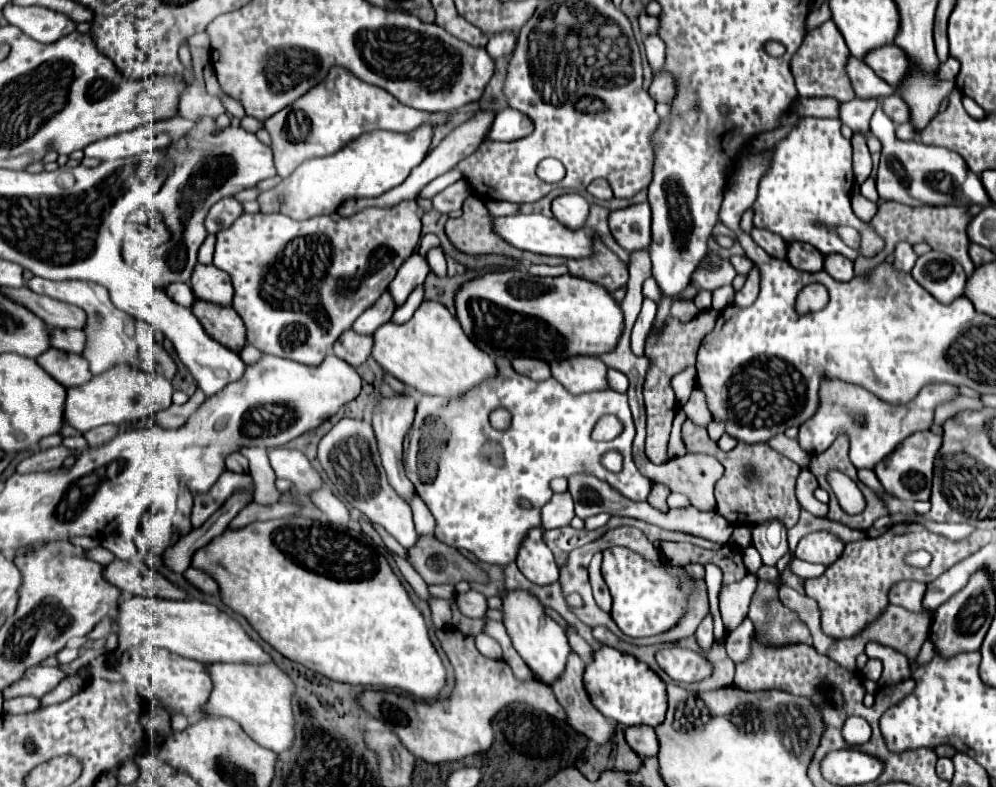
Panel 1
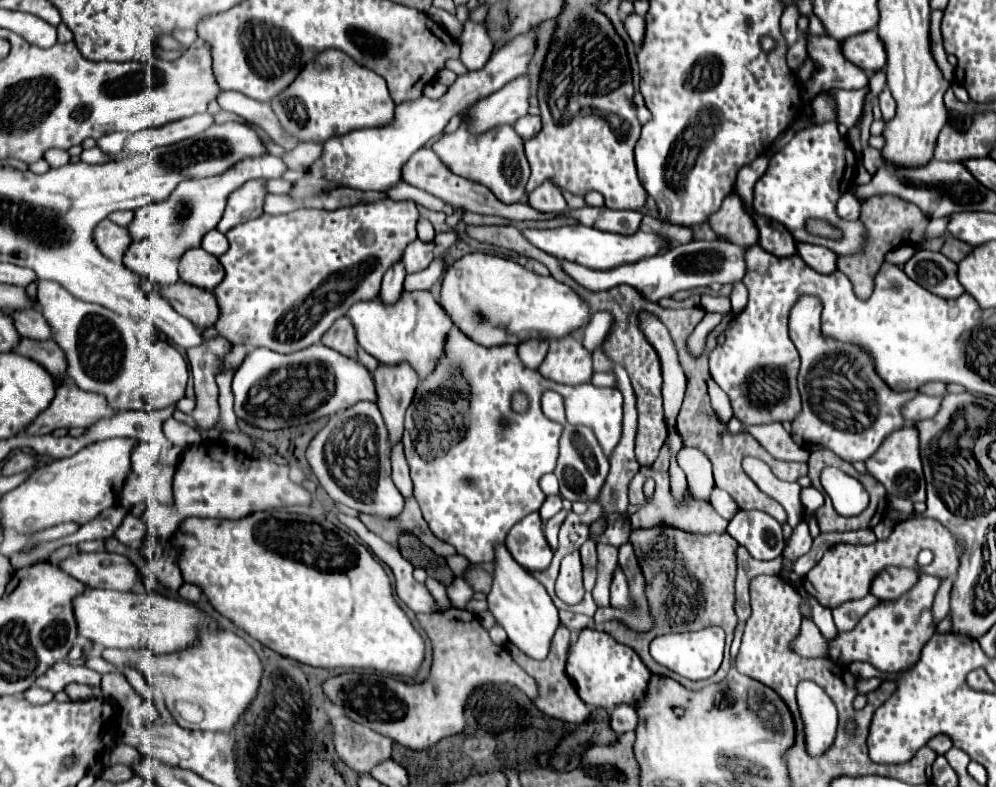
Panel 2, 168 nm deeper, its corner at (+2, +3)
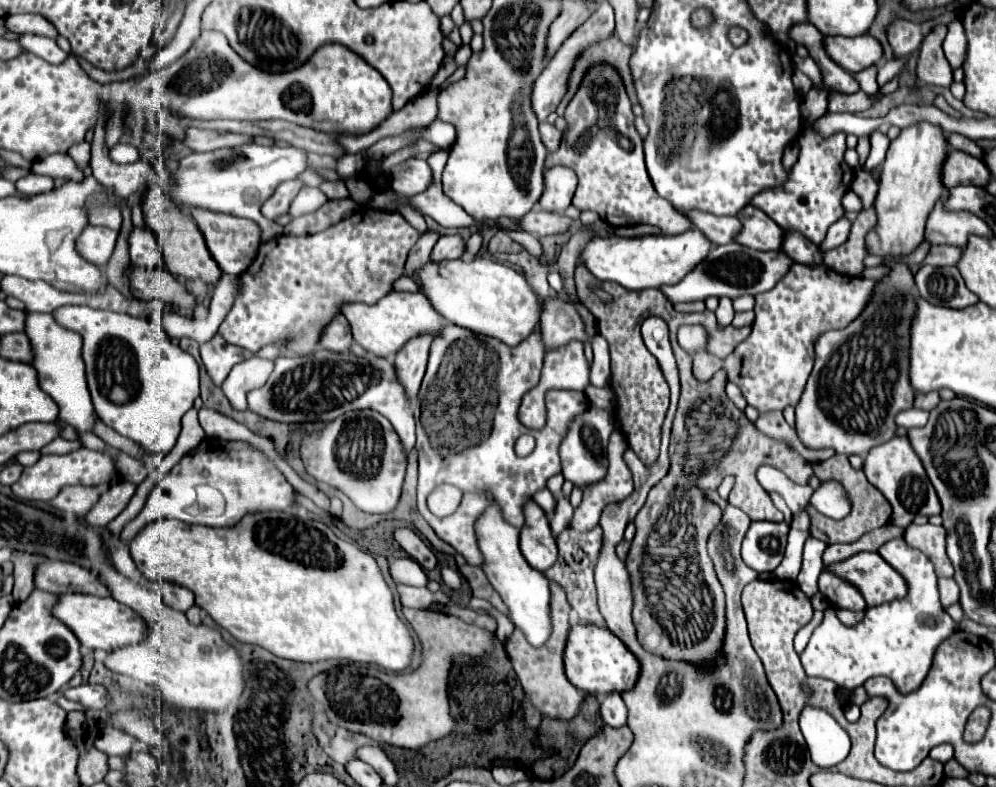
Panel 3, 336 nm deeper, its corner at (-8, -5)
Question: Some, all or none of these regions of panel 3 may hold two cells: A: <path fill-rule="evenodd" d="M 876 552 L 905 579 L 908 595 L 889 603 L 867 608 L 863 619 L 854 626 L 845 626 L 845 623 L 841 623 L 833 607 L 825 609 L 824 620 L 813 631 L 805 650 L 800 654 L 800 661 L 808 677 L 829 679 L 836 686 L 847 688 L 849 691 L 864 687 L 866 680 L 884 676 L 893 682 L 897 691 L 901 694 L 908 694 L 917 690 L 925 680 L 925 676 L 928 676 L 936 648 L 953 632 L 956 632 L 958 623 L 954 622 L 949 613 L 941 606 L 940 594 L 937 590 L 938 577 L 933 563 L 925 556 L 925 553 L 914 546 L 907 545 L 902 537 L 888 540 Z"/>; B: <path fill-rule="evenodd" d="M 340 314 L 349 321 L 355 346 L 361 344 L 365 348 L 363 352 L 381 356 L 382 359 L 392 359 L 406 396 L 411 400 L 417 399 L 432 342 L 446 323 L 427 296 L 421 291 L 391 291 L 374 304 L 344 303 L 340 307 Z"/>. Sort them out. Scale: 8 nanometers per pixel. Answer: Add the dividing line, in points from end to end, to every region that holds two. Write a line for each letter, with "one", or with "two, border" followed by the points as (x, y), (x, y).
A: one
B: two, border (434, 337), (427, 333), (413, 336), (399, 349), (393, 356), (393, 359)

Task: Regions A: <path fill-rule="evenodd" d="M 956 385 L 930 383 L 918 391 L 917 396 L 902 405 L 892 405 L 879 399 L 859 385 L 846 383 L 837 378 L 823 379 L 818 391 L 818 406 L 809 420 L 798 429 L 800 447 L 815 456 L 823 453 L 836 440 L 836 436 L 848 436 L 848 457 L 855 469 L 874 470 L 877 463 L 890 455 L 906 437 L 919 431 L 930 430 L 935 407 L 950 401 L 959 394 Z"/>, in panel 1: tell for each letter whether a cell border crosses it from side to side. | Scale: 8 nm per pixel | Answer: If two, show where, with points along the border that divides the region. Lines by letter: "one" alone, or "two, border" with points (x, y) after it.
A: one

